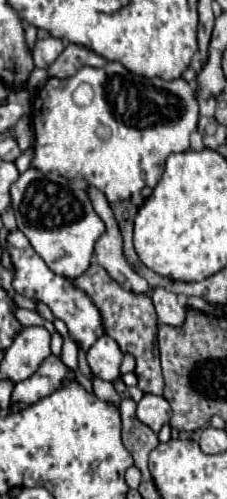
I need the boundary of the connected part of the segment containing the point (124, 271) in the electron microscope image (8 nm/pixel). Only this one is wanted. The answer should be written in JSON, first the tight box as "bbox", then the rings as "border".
{"bbox":[87,186,149,292],"border":[[[93,186],[87,188],[87,194],[91,196],[91,204],[93,204],[97,216],[105,224],[105,234],[95,242],[95,256],[97,256],[99,264],[123,288],[127,288],[131,292],[147,292],[149,284],[127,264],[127,260],[123,256],[123,238],[121,238],[117,220],[109,208],[107,198],[103,196],[103,192],[99,192]]]}

